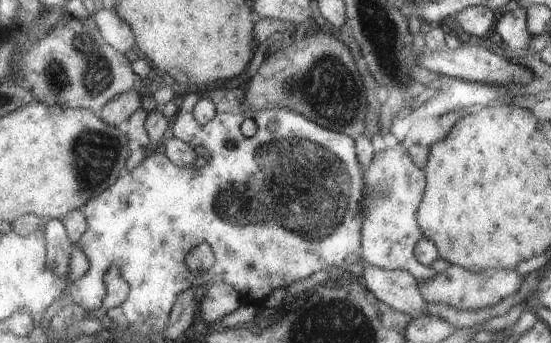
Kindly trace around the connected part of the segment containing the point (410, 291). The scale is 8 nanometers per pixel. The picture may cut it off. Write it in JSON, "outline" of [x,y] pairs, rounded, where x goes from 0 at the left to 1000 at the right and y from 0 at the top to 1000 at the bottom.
{"outline":[[[659,764],[653,819],[699,886],[748,924],[779,918],[777,880],[762,854],[760,819],[731,784],[697,784]]]}

